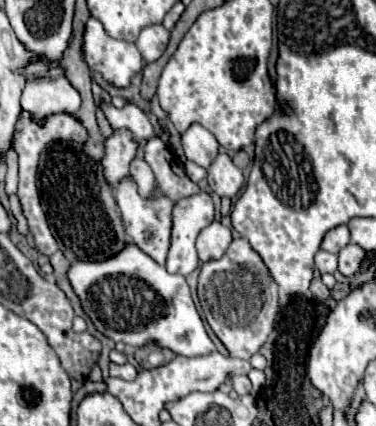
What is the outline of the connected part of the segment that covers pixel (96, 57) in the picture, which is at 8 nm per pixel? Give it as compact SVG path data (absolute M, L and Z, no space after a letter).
M94 17L86 23L84 57L92 71L102 73L116 87L130 85L130 79L142 71L142 57L136 45L106 35L102 23Z

